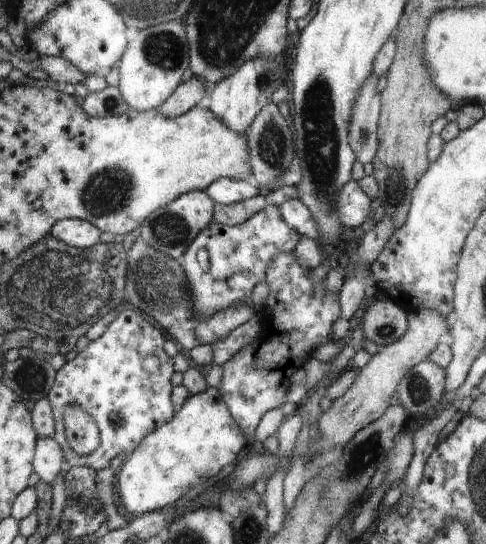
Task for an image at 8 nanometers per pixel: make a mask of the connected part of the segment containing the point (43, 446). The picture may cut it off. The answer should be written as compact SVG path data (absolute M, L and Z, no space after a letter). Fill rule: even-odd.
M54 437L37 438L32 464L33 472L38 474L40 481L46 481L52 486L61 468L64 468L64 460L61 446Z

